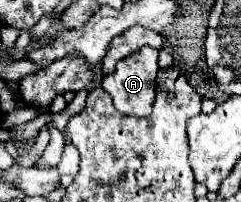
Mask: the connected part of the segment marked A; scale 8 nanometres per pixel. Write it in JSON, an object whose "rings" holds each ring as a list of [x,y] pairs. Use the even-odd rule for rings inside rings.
{"rings":[[[144,46],[136,50],[132,56],[120,60],[120,64],[116,64],[116,72],[102,78],[102,88],[112,96],[114,106],[120,108],[120,112],[146,116],[150,114],[154,102],[156,74],[158,74],[158,50]]]}

